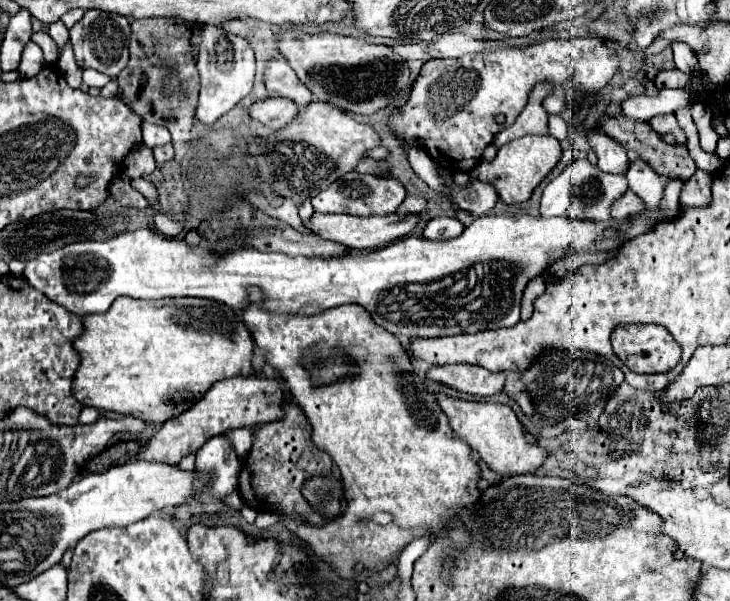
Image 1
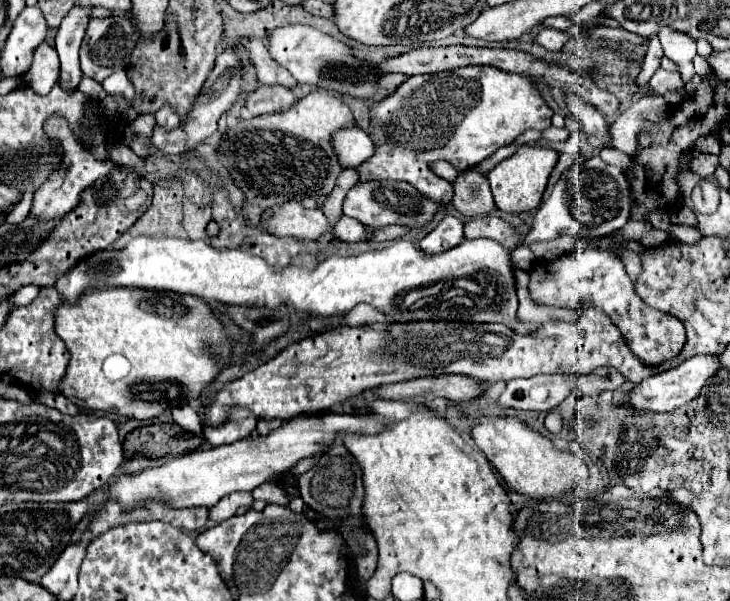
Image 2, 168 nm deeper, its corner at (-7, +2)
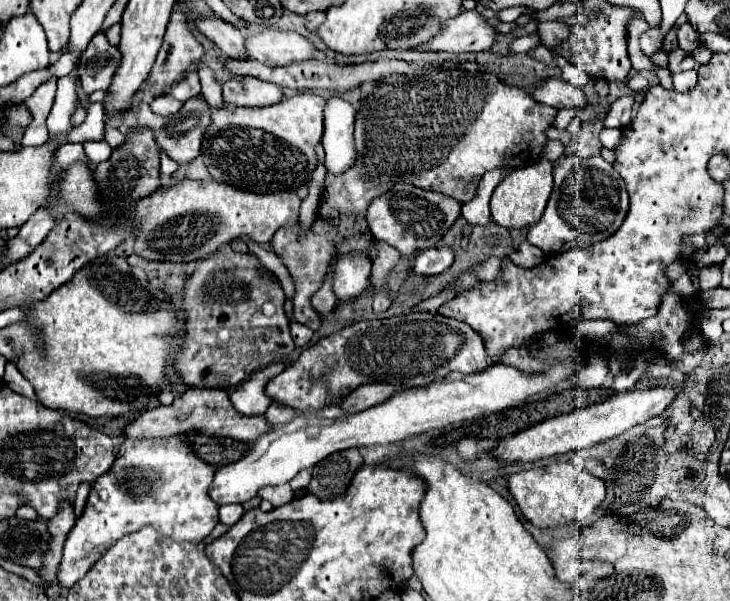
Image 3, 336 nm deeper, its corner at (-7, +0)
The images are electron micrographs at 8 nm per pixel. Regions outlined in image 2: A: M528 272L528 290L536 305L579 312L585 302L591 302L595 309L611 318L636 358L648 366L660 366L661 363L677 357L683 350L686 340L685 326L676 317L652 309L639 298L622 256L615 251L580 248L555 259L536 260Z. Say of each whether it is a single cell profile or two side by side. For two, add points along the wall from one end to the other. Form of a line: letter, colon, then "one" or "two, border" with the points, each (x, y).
A: one

